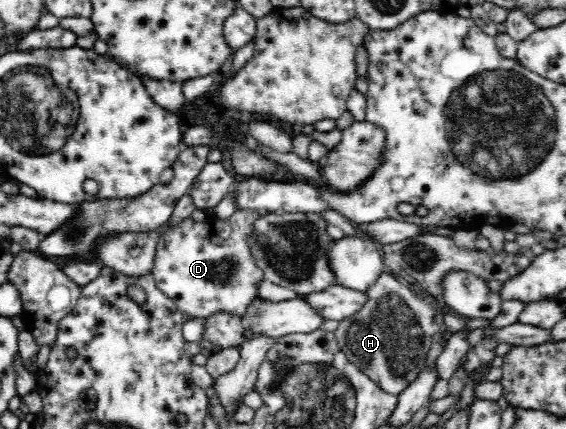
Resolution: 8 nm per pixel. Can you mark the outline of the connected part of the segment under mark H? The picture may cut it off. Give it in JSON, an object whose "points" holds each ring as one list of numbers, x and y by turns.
{"points":[[389,271,381,274,379,282,375,282,375,286,367,291,369,299,363,308,353,316,341,321,334,332,345,357,389,394,398,395,406,386,409,386,411,381,417,378,419,370,427,362,428,352,432,346,433,332,446,328,445,323,443,323,443,316,439,311,426,301,417,298,414,291,418,290,395,278]]}

